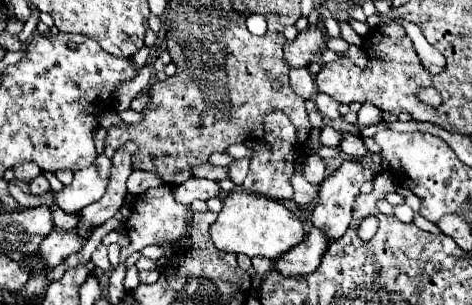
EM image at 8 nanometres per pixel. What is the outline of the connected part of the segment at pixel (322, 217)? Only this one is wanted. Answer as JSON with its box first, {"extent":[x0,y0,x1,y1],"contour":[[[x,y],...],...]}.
{"extent":[311,161,377,241],"contour":[[[343,161],[341,167],[339,167],[331,177],[327,177],[327,179],[321,183],[319,205],[315,207],[315,211],[313,211],[313,215],[311,215],[313,227],[323,229],[323,233],[327,233],[329,241],[337,241],[339,237],[343,237],[345,231],[347,231],[347,227],[349,227],[349,223],[351,223],[351,205],[353,205],[355,197],[359,195],[359,187],[361,187],[365,181],[373,181],[375,175],[377,175],[375,171],[365,169],[361,163]]]}

